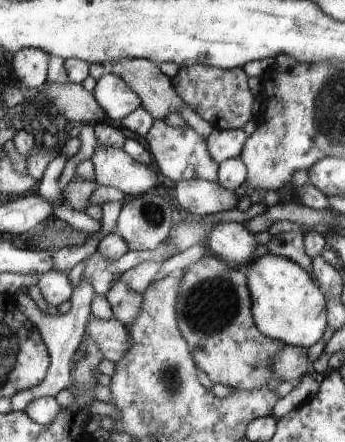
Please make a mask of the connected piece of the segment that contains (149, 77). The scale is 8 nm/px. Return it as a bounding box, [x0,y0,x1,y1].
[112,58,182,118]

